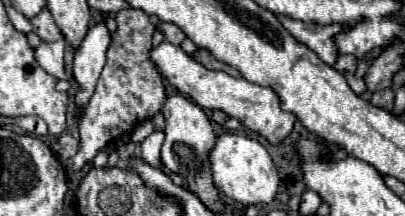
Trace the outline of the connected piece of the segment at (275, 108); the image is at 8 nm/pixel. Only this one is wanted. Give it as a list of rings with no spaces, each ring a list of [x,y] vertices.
[[[163,41],[159,47],[151,51],[151,61],[157,65],[161,75],[169,81],[169,85],[175,87],[179,93],[189,95],[203,109],[221,109],[229,117],[241,121],[249,131],[265,137],[271,145],[279,145],[293,131],[293,123],[297,121],[297,117],[281,109],[281,101],[271,87],[249,83],[243,77],[235,79],[223,71],[211,71],[201,63],[193,61],[187,53],[181,51],[181,47],[175,47],[167,41]]]

